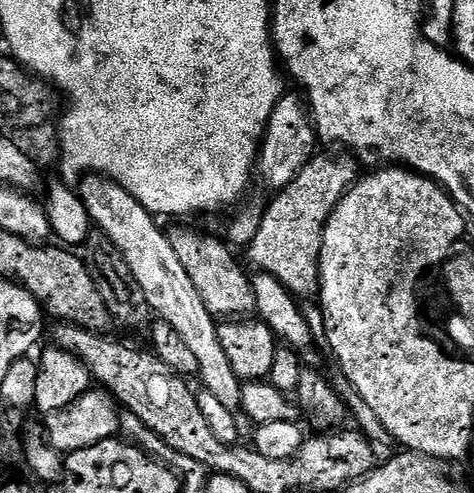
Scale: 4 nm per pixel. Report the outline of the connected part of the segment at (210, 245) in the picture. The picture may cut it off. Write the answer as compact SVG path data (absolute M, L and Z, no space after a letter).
M178 229L169 234L169 239L197 294L215 319L246 319L255 312L256 295L252 295L251 274L238 266L235 250L225 240L222 242L220 238L201 233L198 229Z

